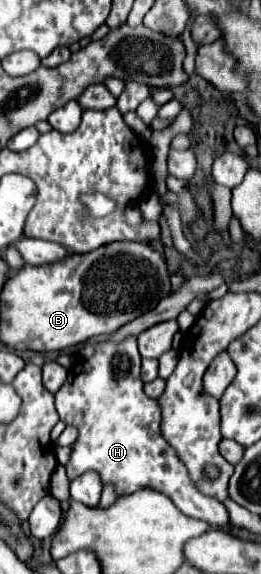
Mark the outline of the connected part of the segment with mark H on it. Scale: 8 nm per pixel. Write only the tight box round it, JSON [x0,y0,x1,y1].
[55,338,229,528]

